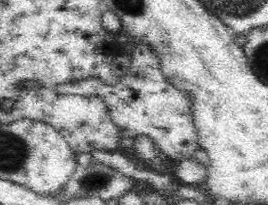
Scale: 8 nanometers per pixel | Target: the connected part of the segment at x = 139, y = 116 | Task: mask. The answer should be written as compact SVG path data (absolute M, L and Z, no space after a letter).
M136 43L130 52L131 64L127 74L113 85L99 78L88 78L58 85L57 93L64 96L100 96L108 106L108 116L123 138L146 135L167 157L178 161L192 158L200 145L188 94L166 79L157 53L147 43Z

